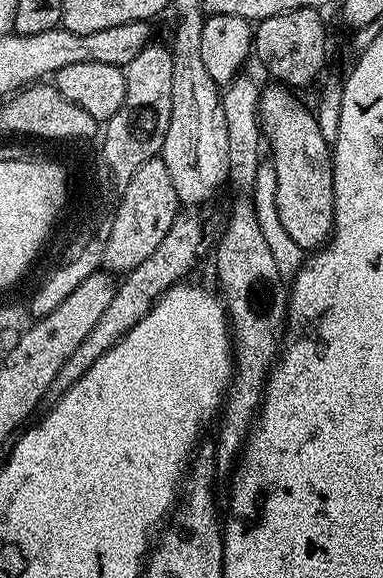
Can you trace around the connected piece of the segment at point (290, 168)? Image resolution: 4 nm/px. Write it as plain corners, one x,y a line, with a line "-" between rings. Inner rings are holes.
267,85
261,87
261,102
259,104
259,110
261,113
261,130
263,132
264,142
267,144
267,151
271,156
271,162
275,167
276,172
276,194
275,194
275,208
278,210
279,225
283,225
287,234
296,245
299,245
305,253
313,253
318,249
325,246
329,242
333,233
333,218
335,217
335,189
333,188
333,152
331,150
331,144
327,141
323,141
323,133
319,131
319,121
316,114
312,110
309,111
296,99
294,92
290,88
284,85
269,85
273,87
267,87

